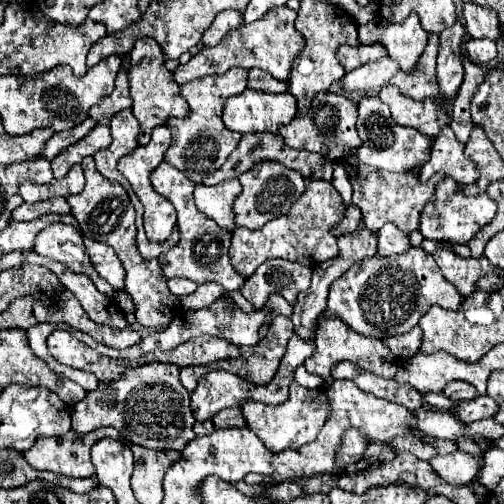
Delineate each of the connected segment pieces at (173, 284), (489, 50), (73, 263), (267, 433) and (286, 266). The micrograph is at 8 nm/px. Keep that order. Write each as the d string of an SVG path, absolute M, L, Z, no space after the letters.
M174 278L168 280L168 288L174 296L182 296L182 294L192 294L198 286L192 280L182 280L182 278Z
M480 38L480 40L470 40L466 44L466 52L468 52L468 58L476 64L488 64L496 58L496 44L488 38Z
M58 222L58 224L44 228L36 236L34 252L40 256L46 256L50 260L62 262L72 272L84 272L86 276L92 278L92 282L96 284L96 288L102 294L114 296L114 288L102 276L98 276L96 270L92 268L92 262L86 254L86 246L82 242L82 234L76 226Z
M298 382L290 384L290 398L282 406L266 406L258 402L246 402L242 406L248 428L264 442L270 452L282 452L286 448L300 448L312 440L316 440L320 428L330 416L330 400L322 388L310 390L300 386Z
M274 258L266 260L266 264L262 264L262 268L258 268L258 272L254 272L254 276L244 282L240 292L258 310L274 292L282 294L294 306L298 294L310 288L310 278L310 266Z

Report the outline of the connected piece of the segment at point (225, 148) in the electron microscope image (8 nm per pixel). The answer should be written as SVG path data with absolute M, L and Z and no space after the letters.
M232 68L222 76L204 76L198 80L190 80L182 86L182 96L190 104L190 114L186 118L170 118L166 126L172 130L172 144L166 150L166 162L184 172L192 182L200 184L202 178L218 170L226 158L236 148L240 134L232 132L222 122L222 110L230 96L246 90L248 74L244 68Z

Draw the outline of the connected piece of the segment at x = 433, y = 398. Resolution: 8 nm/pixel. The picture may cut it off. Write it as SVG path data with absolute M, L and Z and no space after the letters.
M427 393L424 395L424 401L428 404L452 412L457 406L457 402L452 402L446 398L443 393Z

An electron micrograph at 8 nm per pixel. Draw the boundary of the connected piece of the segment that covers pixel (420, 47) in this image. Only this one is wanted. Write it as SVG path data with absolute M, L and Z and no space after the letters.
M410 14L402 24L372 20L358 26L358 42L378 42L388 50L388 56L400 64L402 72L412 72L426 48L428 34L422 30L416 14Z

